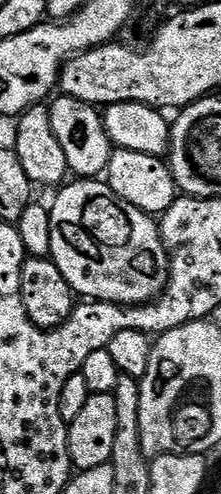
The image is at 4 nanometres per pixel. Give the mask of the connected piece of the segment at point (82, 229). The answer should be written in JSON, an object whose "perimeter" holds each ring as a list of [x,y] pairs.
{"perimeter":[[[75,178],[58,189],[51,209],[50,260],[65,274],[65,282],[80,297],[91,302],[145,304],[158,297],[167,284],[167,251],[159,233],[154,215],[137,210],[129,202],[117,198],[117,194],[102,179]]]}

